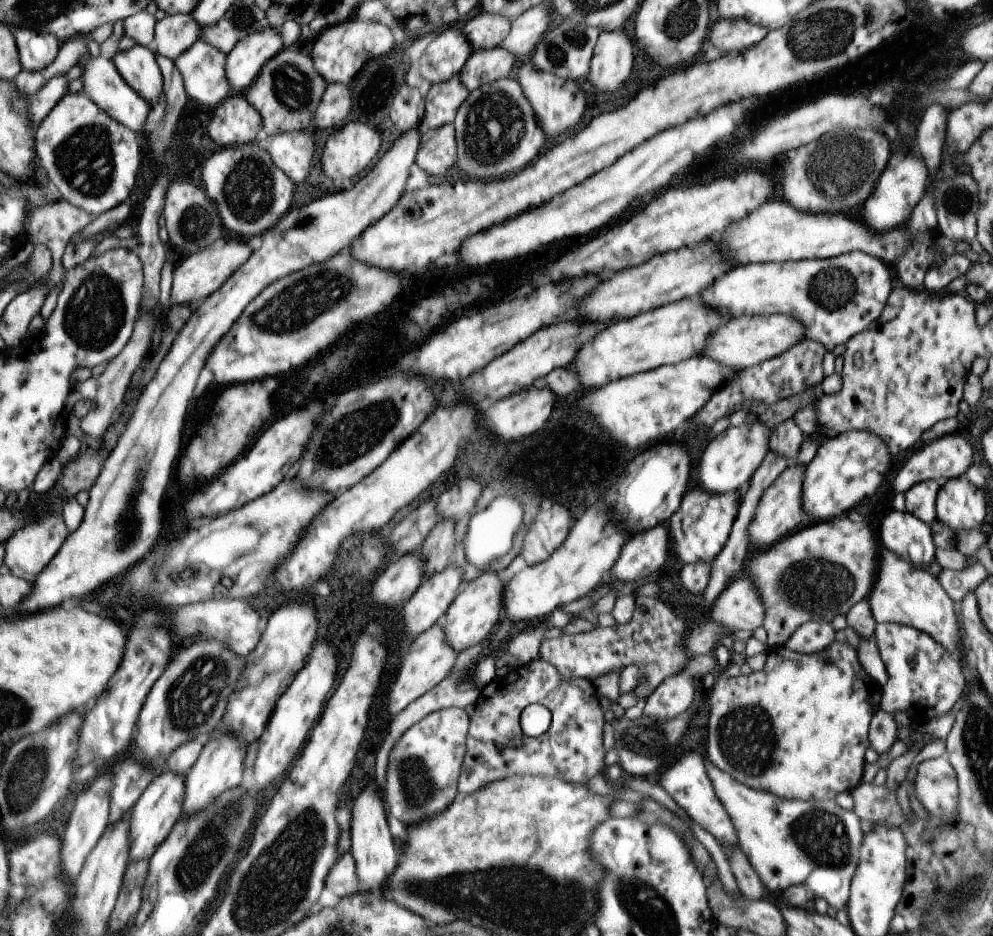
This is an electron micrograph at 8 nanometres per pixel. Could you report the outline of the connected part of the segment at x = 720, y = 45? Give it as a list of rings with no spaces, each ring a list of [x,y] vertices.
[[[718,18],[709,28],[709,42],[723,54],[757,44],[767,34],[761,25],[750,23],[745,19]]]

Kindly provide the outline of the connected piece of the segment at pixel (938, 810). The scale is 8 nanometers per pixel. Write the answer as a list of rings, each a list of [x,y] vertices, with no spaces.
[[[945,755],[923,760],[915,773],[913,794],[927,812],[945,815],[955,810],[958,790]]]

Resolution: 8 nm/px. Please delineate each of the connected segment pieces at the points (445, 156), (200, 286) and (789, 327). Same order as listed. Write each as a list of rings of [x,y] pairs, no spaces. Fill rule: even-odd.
[[[453,123],[439,128],[424,129],[419,137],[419,146],[414,163],[423,168],[431,179],[435,176],[447,178],[447,174],[456,162],[456,140]]]
[[[227,240],[221,248],[205,248],[196,255],[186,257],[179,263],[172,272],[172,285],[170,288],[170,299],[172,304],[190,303],[191,301],[201,302],[209,294],[216,291],[247,259],[253,251],[241,240]]]
[[[786,314],[733,316],[724,325],[719,325],[706,340],[704,349],[699,355],[705,355],[718,363],[744,369],[764,360],[783,354],[788,348],[804,338],[804,326]]]

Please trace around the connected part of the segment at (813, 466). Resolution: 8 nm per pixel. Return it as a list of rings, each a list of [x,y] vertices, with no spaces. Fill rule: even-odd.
[[[849,431],[827,437],[816,448],[803,473],[800,507],[804,512],[804,524],[827,522],[852,511],[855,504],[881,486],[883,476],[894,460],[887,441],[872,432]]]

